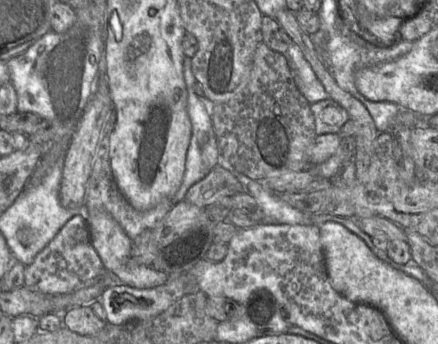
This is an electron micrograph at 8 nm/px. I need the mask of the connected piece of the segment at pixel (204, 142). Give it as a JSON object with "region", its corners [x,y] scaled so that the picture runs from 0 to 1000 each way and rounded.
{"region":[[[427,163],[418,172],[418,215],[438,378],[425,448],[420,515],[406,555],[393,576],[393,593],[418,581],[432,547],[500,474],[500,436],[482,340],[466,299],[443,265],[447,233],[436,198],[436,172]]]}

